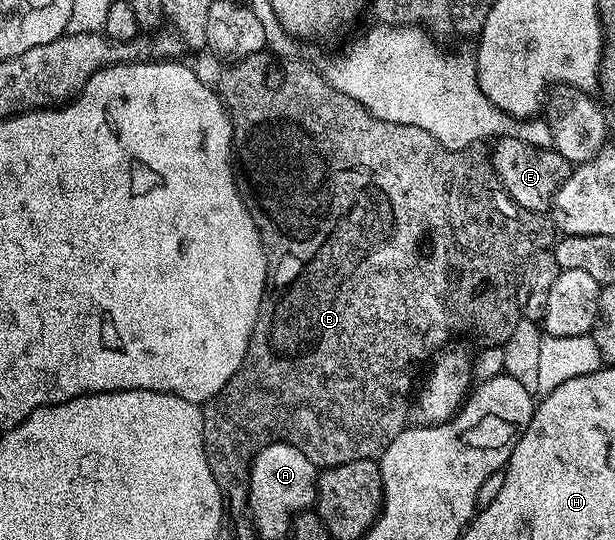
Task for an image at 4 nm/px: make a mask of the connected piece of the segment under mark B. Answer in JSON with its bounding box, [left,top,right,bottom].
[201,51,556,510]

